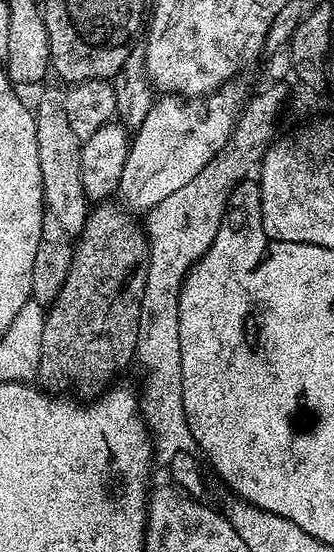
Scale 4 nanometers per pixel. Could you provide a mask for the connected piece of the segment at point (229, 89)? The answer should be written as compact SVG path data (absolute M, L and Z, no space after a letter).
M230 80L206 97L164 95L152 104L150 115L142 119L142 127L131 138L126 167L122 167L118 201L123 208L133 215L147 214L166 195L186 187L226 147L250 96L247 83L240 80Z

